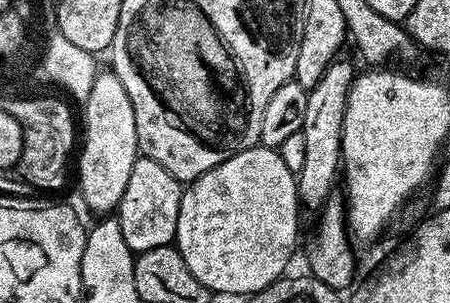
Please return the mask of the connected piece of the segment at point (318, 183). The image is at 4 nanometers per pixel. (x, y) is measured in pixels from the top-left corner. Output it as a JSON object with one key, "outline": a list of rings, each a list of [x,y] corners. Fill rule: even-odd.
{"outline":[[[337,58],[327,67],[325,74],[317,78],[315,85],[307,93],[305,102],[305,122],[303,133],[305,134],[305,163],[297,174],[299,186],[299,202],[304,209],[318,210],[324,202],[333,194],[331,188],[337,184],[341,174],[341,138],[343,137],[343,123],[345,122],[345,110],[349,90],[357,75],[355,64],[351,60]]]}

